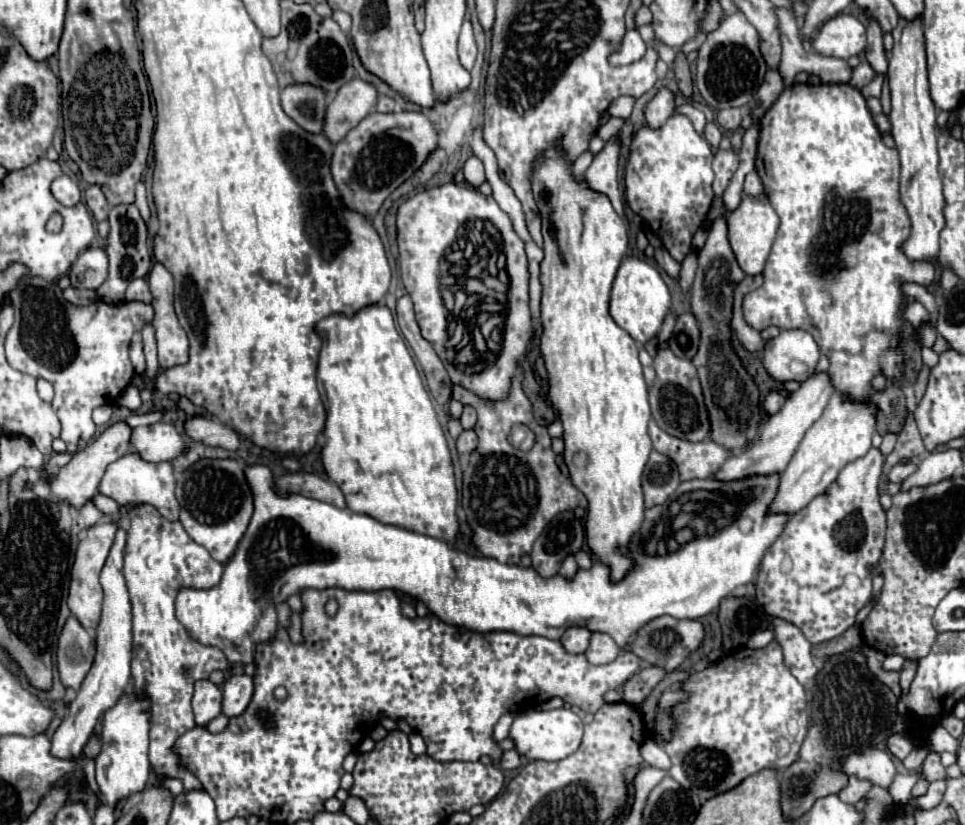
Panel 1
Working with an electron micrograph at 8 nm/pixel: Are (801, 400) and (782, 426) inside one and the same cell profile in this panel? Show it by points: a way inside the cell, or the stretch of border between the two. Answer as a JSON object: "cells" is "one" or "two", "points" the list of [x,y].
{"cells":"one","points":[[797,415]]}

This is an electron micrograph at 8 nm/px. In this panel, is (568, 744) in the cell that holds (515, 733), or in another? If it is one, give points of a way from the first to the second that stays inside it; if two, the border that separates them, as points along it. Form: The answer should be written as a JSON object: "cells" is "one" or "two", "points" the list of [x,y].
{"cells":"one","points":[[552,749]]}

